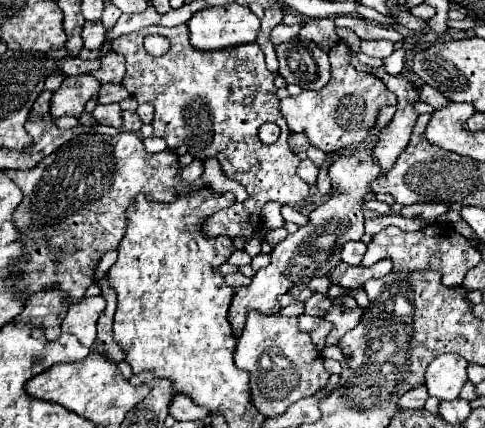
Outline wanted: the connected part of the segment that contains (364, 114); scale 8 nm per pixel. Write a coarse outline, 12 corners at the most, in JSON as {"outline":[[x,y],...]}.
{"outline":[[334,48],[322,90],[280,100],[292,132],[358,148],[396,98]]}

